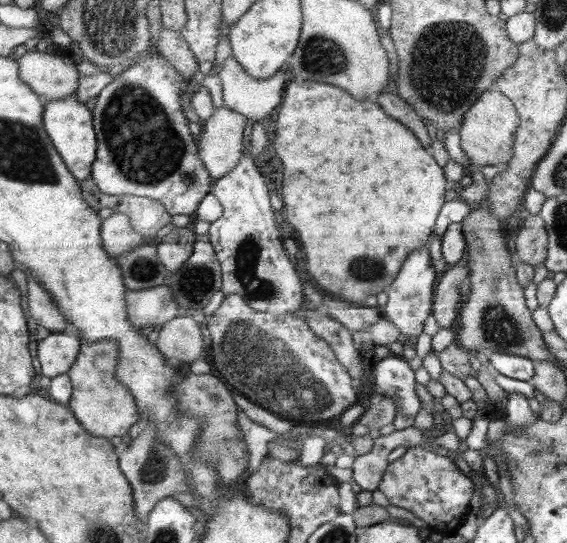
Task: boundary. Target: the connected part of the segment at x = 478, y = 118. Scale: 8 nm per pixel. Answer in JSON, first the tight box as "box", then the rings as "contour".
{"box":[459,88,520,167],"contour":[[[495,88],[484,91],[464,115],[459,129],[462,150],[468,155],[471,165],[501,167],[510,162],[519,123],[520,116],[508,97]]]}

